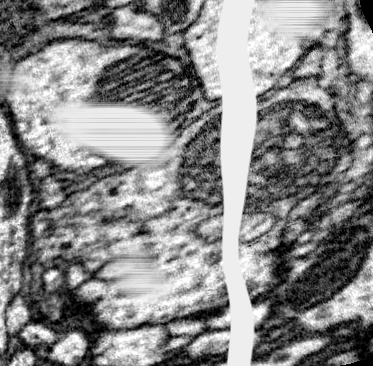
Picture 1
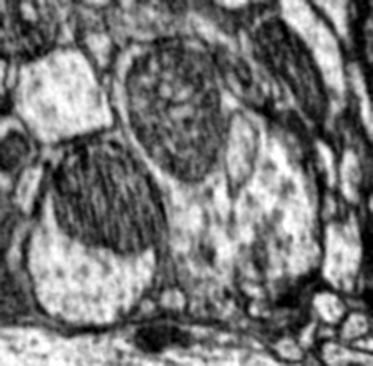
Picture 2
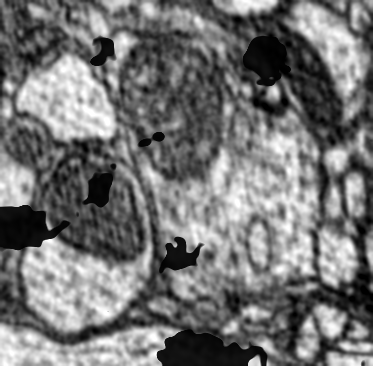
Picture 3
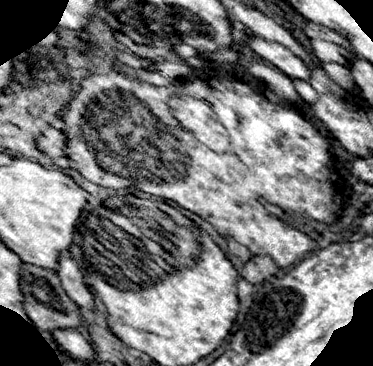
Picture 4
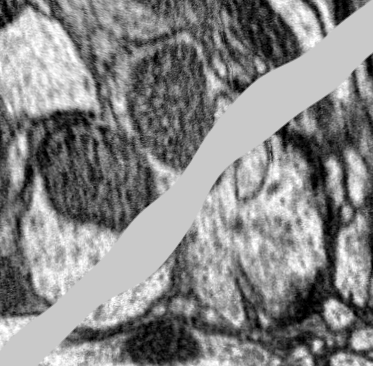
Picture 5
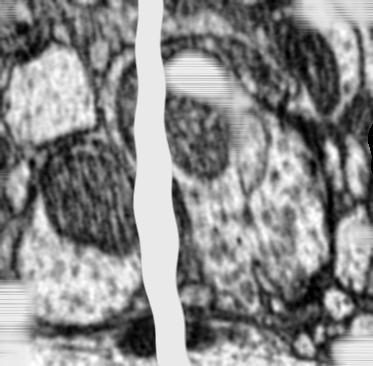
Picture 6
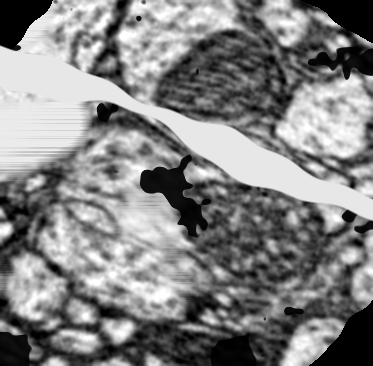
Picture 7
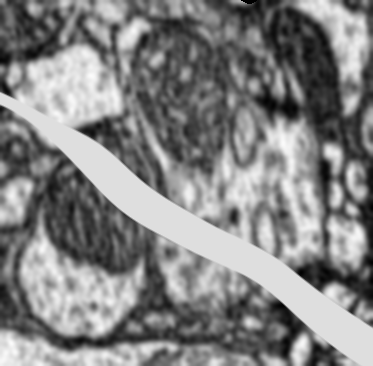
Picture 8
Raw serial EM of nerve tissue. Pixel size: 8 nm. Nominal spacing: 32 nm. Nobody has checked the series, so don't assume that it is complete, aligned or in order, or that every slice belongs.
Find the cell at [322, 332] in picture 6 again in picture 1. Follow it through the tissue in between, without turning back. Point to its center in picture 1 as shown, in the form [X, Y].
[34, 334]

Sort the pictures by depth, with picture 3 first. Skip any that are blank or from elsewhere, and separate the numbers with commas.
3, 7, 8, 1, 2, 6, 5, 4

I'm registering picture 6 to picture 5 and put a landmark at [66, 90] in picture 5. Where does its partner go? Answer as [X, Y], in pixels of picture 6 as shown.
[70, 113]

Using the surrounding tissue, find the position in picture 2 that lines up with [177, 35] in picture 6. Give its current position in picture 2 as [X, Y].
[164, 36]

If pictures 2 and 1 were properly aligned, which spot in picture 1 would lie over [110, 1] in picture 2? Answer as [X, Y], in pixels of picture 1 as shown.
[357, 69]

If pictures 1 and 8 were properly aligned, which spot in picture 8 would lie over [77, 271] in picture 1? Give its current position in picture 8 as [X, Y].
[248, 299]

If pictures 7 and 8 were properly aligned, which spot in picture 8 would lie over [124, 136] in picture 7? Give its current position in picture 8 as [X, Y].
[168, 277]

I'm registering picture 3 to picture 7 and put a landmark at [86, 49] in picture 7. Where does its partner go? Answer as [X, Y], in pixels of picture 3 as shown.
[140, 339]

